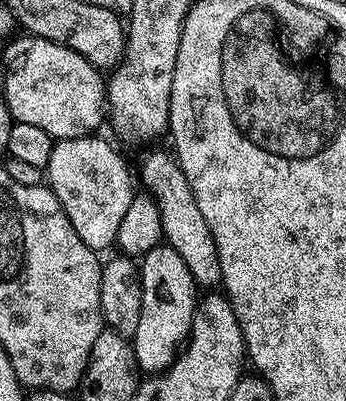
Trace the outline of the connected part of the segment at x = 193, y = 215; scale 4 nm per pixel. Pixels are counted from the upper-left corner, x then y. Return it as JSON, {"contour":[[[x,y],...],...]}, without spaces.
{"contour":[[[168,152],[153,153],[141,165],[139,181],[149,195],[157,199],[159,213],[163,219],[164,244],[169,245],[187,263],[187,271],[191,271],[191,279],[202,290],[213,291],[221,285],[221,268],[219,267],[219,251],[215,247],[215,239],[211,239],[211,231],[203,215],[199,212],[199,203],[195,203],[195,195],[183,175],[180,165]]]}

